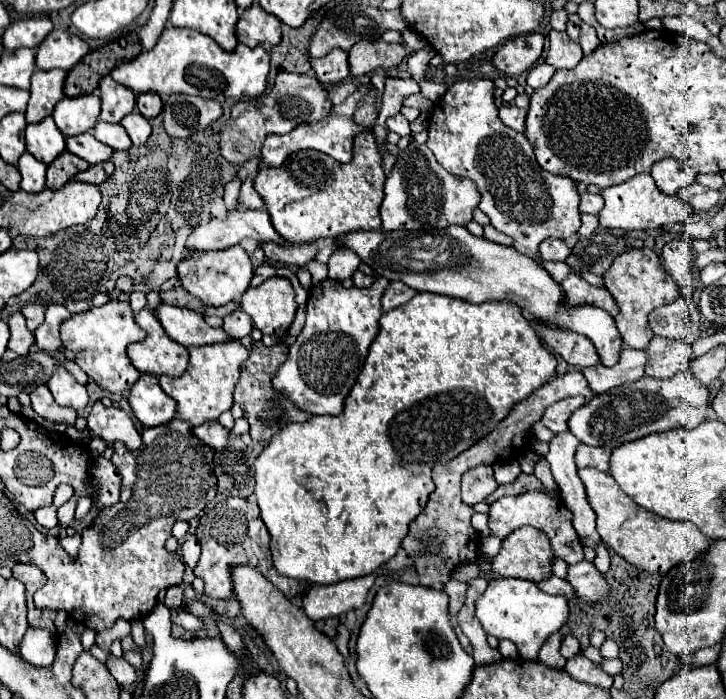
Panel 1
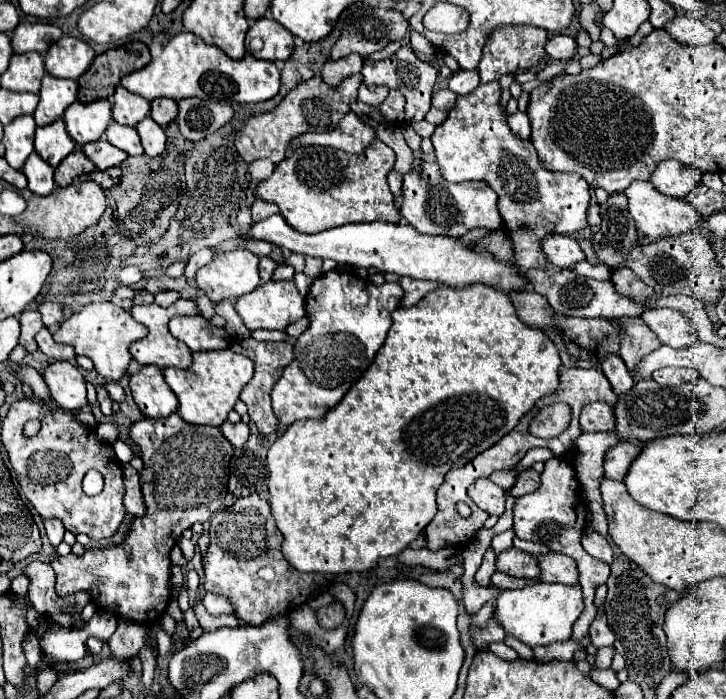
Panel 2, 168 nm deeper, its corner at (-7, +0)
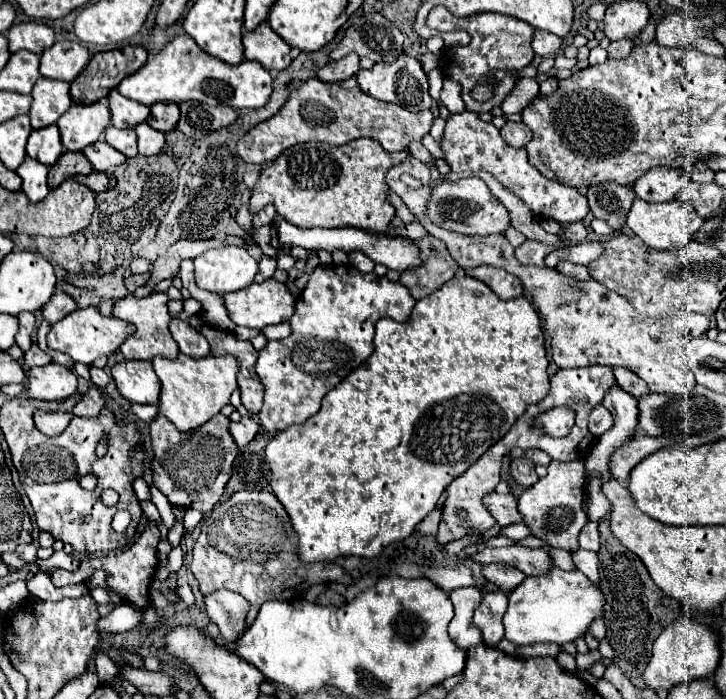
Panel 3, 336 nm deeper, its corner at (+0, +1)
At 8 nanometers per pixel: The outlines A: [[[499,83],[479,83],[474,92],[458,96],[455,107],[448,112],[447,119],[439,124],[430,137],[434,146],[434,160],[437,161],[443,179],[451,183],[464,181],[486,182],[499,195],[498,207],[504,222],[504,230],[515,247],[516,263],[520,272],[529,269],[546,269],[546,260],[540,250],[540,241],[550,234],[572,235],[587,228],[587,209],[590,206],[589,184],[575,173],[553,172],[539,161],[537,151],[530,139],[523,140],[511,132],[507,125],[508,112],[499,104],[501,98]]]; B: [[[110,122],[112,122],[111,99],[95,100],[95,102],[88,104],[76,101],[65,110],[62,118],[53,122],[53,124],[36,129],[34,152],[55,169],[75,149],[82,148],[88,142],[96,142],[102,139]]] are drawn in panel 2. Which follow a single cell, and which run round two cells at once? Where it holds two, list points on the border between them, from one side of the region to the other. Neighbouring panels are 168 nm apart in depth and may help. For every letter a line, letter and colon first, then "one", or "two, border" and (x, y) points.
A: one
B: two, border (62, 118), (68, 136), (77, 147)

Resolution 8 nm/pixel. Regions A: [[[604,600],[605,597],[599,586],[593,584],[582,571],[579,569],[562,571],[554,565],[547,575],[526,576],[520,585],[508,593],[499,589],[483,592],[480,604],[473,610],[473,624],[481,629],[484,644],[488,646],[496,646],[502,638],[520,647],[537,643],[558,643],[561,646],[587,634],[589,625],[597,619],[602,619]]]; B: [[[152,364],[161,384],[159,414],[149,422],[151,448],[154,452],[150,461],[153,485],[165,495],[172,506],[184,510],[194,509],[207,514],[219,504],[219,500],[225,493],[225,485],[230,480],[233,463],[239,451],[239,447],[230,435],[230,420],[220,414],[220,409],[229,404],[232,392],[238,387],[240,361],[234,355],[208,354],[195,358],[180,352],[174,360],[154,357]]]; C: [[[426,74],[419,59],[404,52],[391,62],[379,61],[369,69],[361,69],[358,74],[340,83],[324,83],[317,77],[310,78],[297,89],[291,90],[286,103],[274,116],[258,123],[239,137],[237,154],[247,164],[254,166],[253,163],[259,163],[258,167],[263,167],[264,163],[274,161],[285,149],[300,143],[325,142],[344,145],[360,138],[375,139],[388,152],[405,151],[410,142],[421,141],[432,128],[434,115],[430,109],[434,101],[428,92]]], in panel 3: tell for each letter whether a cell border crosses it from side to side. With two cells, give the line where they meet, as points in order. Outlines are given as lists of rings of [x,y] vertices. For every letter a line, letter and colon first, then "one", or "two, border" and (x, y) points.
A: two, border (508, 593), (506, 595), (507, 605), (501, 618), (504, 637)
B: two, border (159, 414), (163, 414), (182, 431), (200, 426), (215, 414), (219, 414)
C: two, border (357, 74), (356, 81), (358, 86), (373, 98), (398, 103), (413, 112), (429, 110)

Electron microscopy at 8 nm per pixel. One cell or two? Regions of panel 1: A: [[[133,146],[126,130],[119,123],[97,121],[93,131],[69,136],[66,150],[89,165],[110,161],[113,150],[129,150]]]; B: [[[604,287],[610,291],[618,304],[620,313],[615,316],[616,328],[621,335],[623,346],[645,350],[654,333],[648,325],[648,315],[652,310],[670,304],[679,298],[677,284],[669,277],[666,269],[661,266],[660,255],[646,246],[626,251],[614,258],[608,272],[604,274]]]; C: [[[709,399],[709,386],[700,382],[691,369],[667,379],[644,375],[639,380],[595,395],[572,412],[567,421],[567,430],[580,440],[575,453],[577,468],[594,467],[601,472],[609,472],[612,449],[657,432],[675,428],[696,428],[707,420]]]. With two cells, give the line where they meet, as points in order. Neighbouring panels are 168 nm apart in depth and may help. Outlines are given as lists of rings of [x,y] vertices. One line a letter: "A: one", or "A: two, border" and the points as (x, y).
A: two, border (92, 131), (95, 137), (113, 149)
B: one
C: two, border (580, 443), (605, 446), (610, 451)

